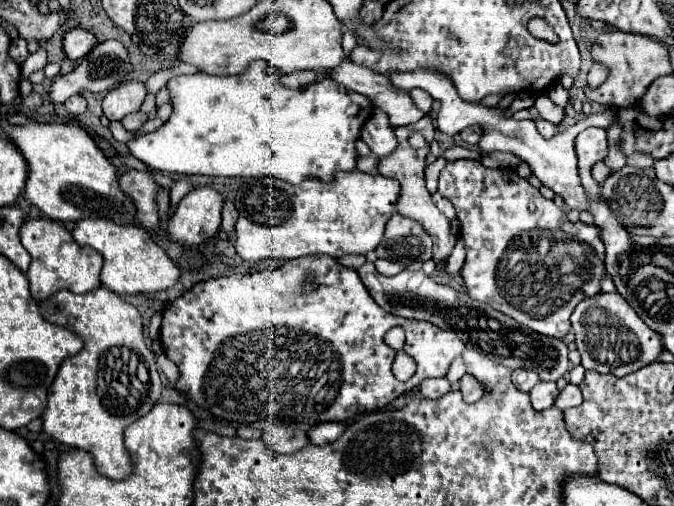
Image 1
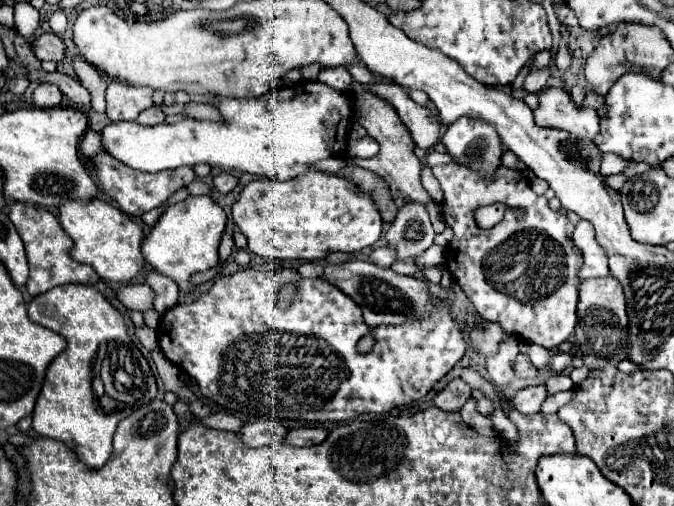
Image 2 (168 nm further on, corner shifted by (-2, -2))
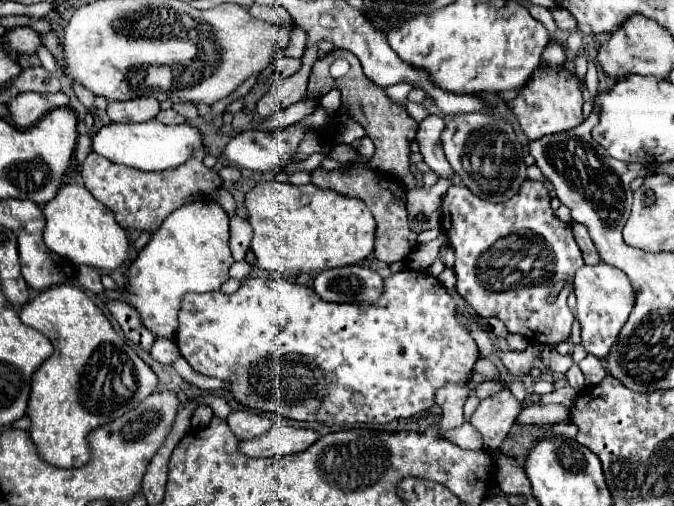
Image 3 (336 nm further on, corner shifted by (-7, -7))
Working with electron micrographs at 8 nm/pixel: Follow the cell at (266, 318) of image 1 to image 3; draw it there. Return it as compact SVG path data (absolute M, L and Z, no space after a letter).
M401 270L393 276L383 278L383 294L381 300L375 302L325 302L321 300L311 288L287 282L287 280L265 280L265 278L249 278L241 284L241 288L233 294L223 294L223 292L209 292L209 294L187 294L181 302L179 310L179 328L175 334L175 342L183 354L183 358L189 362L189 366L205 376L221 378L229 382L229 392L247 408L251 410L261 410L261 412L275 412L283 414L285 418L291 420L301 420L301 422L313 422L317 414L317 422L335 426L335 424L387 424L397 418L411 418L417 416L425 410L429 410L435 404L435 392L445 386L447 382L465 382L471 378L473 364L479 358L479 350L471 334L457 322L455 310L457 304L453 296L445 290L445 286L417 270Z

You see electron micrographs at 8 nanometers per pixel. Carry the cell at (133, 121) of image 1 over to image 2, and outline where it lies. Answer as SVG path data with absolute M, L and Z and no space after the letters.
M156 105L146 109L146 111L142 111L138 115L138 119L136 119L136 123L140 123L140 125L156 125L156 123L162 123L162 121L164 121L164 113Z

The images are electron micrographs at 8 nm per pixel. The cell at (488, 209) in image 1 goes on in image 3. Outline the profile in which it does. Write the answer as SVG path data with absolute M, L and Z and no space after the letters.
M527 180L521 190L505 204L485 202L477 198L471 190L465 186L449 186L447 196L443 198L443 230L455 250L455 276L457 284L455 290L471 304L471 308L481 318L499 318L509 332L517 332L529 342L537 344L551 344L557 346L571 334L571 324L575 316L571 314L567 300L565 300L565 288L557 296L557 302L549 304L547 294L549 286L553 282L565 282L565 278L573 276L577 268L581 268L585 262L581 258L581 250L573 238L571 224L565 224L553 216L553 210L549 206L551 198L543 182L539 180Z

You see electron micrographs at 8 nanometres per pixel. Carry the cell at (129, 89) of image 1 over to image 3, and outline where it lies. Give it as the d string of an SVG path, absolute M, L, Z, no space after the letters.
M147 96L125 102L109 102L107 114L113 122L147 122L159 114L159 102Z

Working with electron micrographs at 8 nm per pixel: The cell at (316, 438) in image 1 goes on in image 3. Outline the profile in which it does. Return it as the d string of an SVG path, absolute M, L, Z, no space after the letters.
M275 424L267 434L261 434L261 438L253 438L251 442L239 442L239 450L245 456L255 456L255 458L285 456L285 454L297 454L297 450L305 450L317 438L319 434L313 430Z

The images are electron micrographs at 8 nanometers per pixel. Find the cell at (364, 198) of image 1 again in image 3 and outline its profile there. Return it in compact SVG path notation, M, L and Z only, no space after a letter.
M281 182L257 184L247 196L245 204L249 210L249 222L253 228L251 250L257 256L257 266L273 272L297 272L297 270L325 270L353 266L365 260L373 252L375 242L375 220L369 208L357 200L335 194L333 190L319 190L313 184L291 186Z

